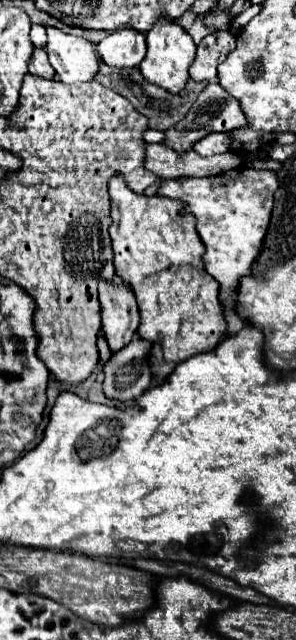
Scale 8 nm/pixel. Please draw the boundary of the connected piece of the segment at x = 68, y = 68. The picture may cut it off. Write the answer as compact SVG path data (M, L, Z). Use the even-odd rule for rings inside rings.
M45 26L45 28L49 38L45 50L59 80L65 84L93 80L97 74L95 46L83 36L65 34L55 26Z

